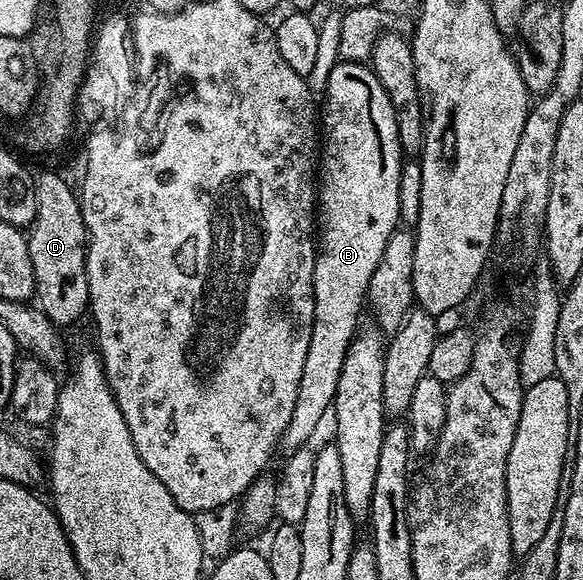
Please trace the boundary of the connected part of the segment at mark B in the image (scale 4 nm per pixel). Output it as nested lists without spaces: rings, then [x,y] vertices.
[[[347,61],[337,62],[337,67],[333,69],[328,75],[328,88],[325,89],[324,95],[328,98],[328,104],[322,107],[322,150],[318,155],[318,250],[316,253],[316,264],[314,265],[314,325],[312,326],[312,332],[310,333],[310,349],[306,353],[306,365],[302,365],[302,381],[298,381],[298,401],[294,401],[294,413],[290,417],[290,425],[286,425],[284,430],[284,437],[282,440],[282,447],[285,447],[285,452],[291,453],[298,448],[305,446],[309,442],[308,438],[315,433],[320,427],[320,422],[324,419],[324,414],[333,410],[336,402],[336,390],[338,389],[338,377],[342,377],[342,361],[346,361],[346,353],[350,349],[353,339],[358,334],[358,326],[356,322],[360,319],[360,306],[365,306],[366,296],[368,293],[368,286],[370,285],[370,277],[374,274],[374,269],[378,266],[378,261],[382,258],[382,253],[385,252],[386,243],[390,240],[391,235],[398,230],[398,224],[400,223],[400,210],[398,209],[398,177],[400,176],[400,164],[402,162],[402,152],[400,149],[400,142],[398,141],[398,121],[396,120],[396,114],[394,113],[394,105],[390,105],[390,97],[386,97],[386,89],[382,89],[382,81],[378,81],[378,77],[373,73],[371,66],[368,63],[350,63]]]

